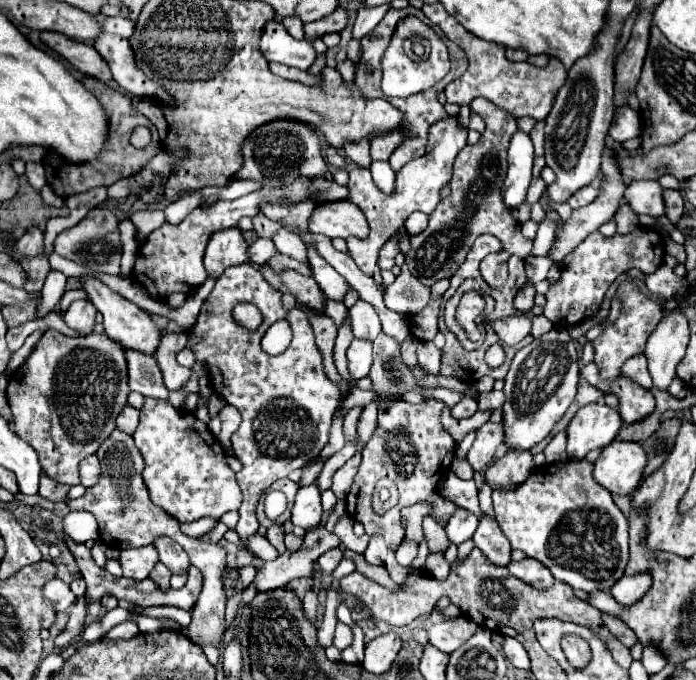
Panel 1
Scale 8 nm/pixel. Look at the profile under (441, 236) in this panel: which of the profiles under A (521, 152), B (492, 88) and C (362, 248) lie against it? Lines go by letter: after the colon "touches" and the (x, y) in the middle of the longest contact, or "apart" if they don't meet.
A: touches (506, 170)
B: touches (495, 105)
C: touches (454, 161)

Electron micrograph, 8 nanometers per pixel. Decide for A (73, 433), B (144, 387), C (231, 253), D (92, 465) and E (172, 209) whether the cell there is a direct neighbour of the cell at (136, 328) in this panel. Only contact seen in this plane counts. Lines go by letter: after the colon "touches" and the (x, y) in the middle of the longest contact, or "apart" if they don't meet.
A: touches (114, 341)
B: touches (140, 352)
C: apart
D: apart
E: apart

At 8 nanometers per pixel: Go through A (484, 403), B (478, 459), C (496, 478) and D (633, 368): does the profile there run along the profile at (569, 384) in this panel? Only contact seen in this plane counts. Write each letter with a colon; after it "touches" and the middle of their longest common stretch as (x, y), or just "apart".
A: touches (504, 399)
B: touches (502, 432)
C: touches (518, 450)
D: apart

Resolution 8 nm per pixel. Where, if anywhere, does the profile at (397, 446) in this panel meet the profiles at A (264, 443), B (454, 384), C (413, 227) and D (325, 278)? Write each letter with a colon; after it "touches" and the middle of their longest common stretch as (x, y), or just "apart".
A: apart
B: touches (388, 405)
C: apart
D: apart

